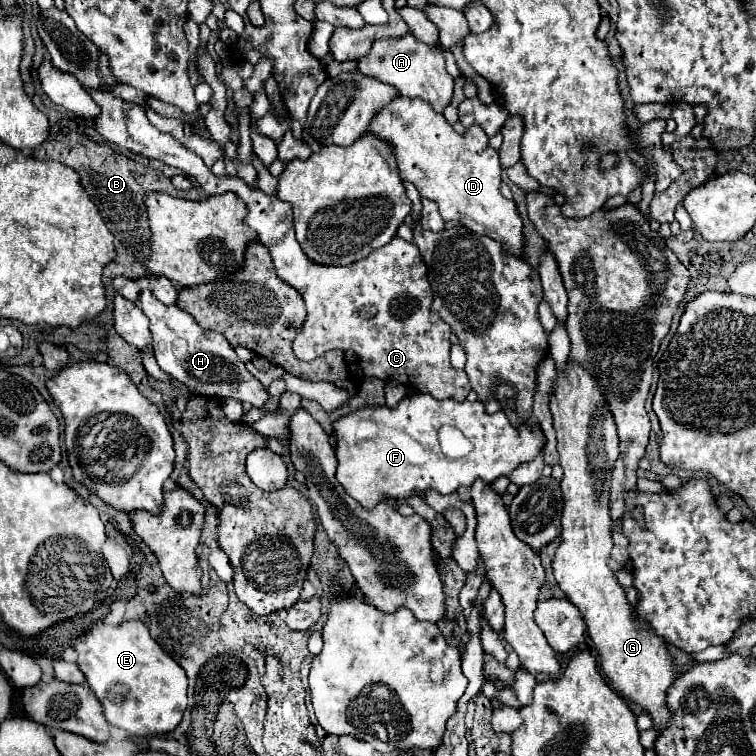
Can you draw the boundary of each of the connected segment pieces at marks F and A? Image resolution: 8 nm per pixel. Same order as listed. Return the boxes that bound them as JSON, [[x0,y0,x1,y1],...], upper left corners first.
[[331,393,545,509],[359,35,455,113]]

